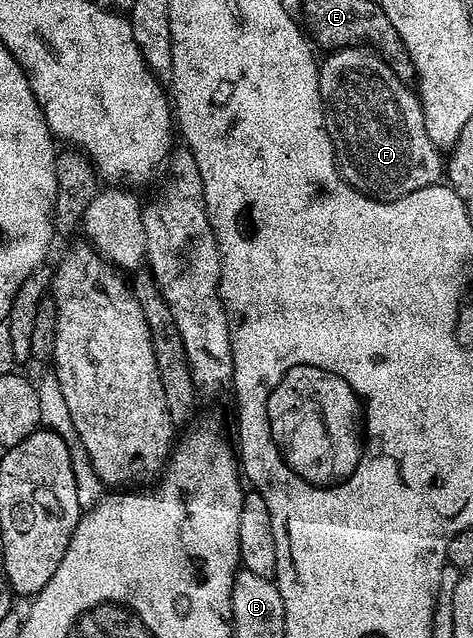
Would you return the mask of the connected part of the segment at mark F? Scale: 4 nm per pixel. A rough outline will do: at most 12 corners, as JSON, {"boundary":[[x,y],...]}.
{"boundary":[[367,45],[319,63],[340,174],[383,202],[441,181],[419,97]]}

